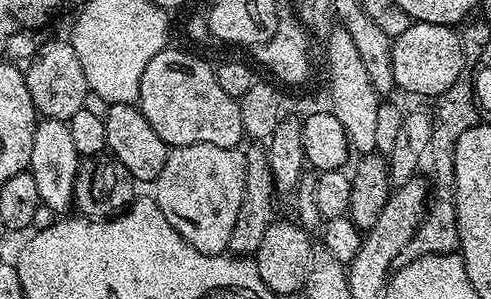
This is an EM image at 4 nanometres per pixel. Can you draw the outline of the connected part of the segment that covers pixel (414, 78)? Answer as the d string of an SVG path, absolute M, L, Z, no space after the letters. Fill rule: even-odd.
M424 21L412 23L400 37L392 40L391 58L396 86L400 90L403 88L407 93L416 93L419 97L430 99L436 99L453 86L465 68L460 34L450 25Z

